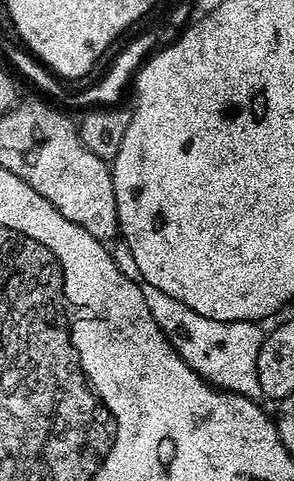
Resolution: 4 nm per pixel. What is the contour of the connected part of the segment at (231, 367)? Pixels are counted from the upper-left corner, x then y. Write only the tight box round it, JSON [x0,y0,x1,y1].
[111,240,265,401]

